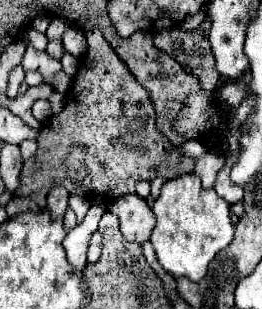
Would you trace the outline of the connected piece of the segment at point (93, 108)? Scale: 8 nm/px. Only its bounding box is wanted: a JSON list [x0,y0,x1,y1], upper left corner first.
[16,28,196,208]

